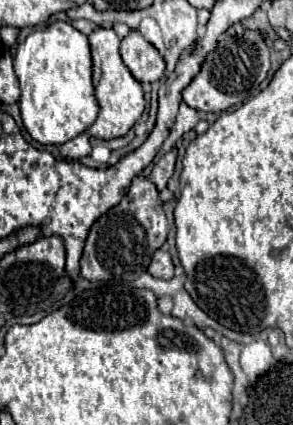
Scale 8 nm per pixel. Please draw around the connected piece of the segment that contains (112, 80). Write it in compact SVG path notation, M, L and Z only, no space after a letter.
M98 28L90 36L90 48L92 48L92 60L94 60L94 88L96 98L100 102L100 114L96 122L90 126L88 134L100 140L112 140L128 134L128 130L136 124L136 120L144 112L144 92L140 82L130 74L130 70L124 66L120 58L120 38L112 28Z

